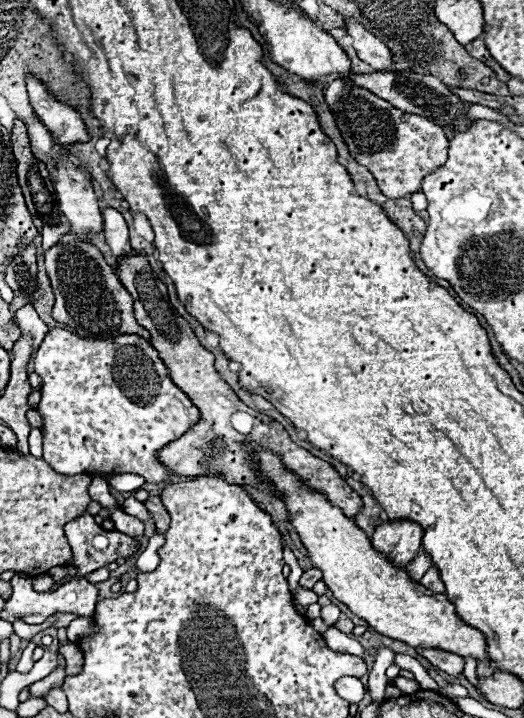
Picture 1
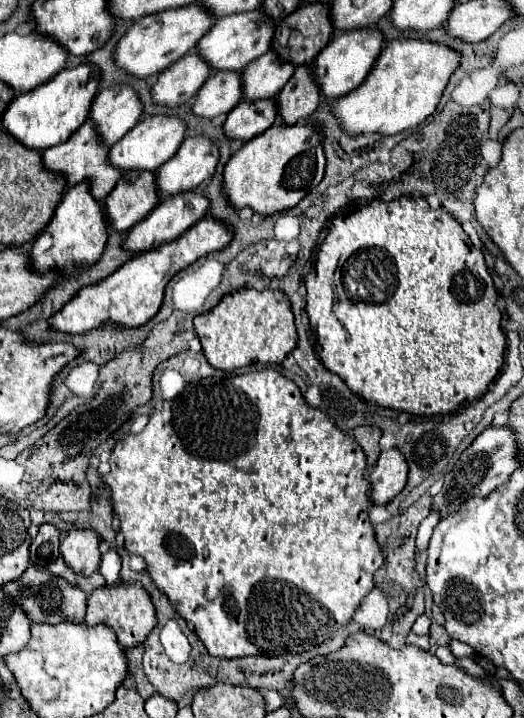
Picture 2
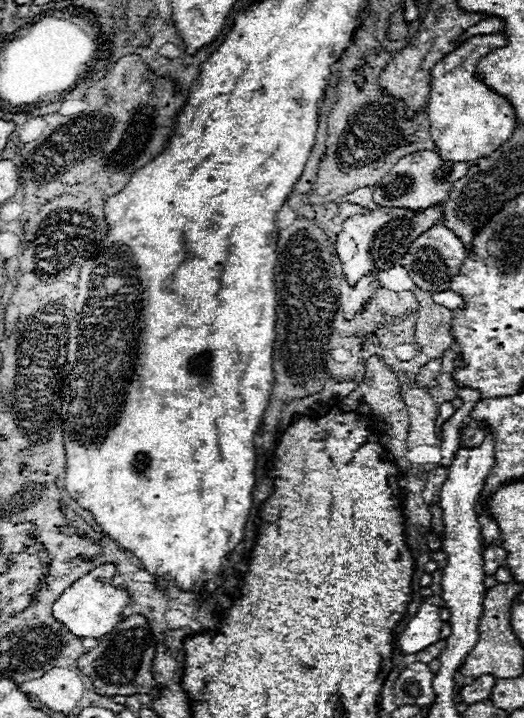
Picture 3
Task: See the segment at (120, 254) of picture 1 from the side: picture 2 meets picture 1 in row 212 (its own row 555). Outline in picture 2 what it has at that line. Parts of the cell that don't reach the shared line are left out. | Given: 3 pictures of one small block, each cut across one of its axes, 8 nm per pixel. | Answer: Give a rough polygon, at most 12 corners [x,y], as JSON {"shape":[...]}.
{"shape":[[110,548],[102,556],[100,574],[106,584],[120,576],[120,554]]}

